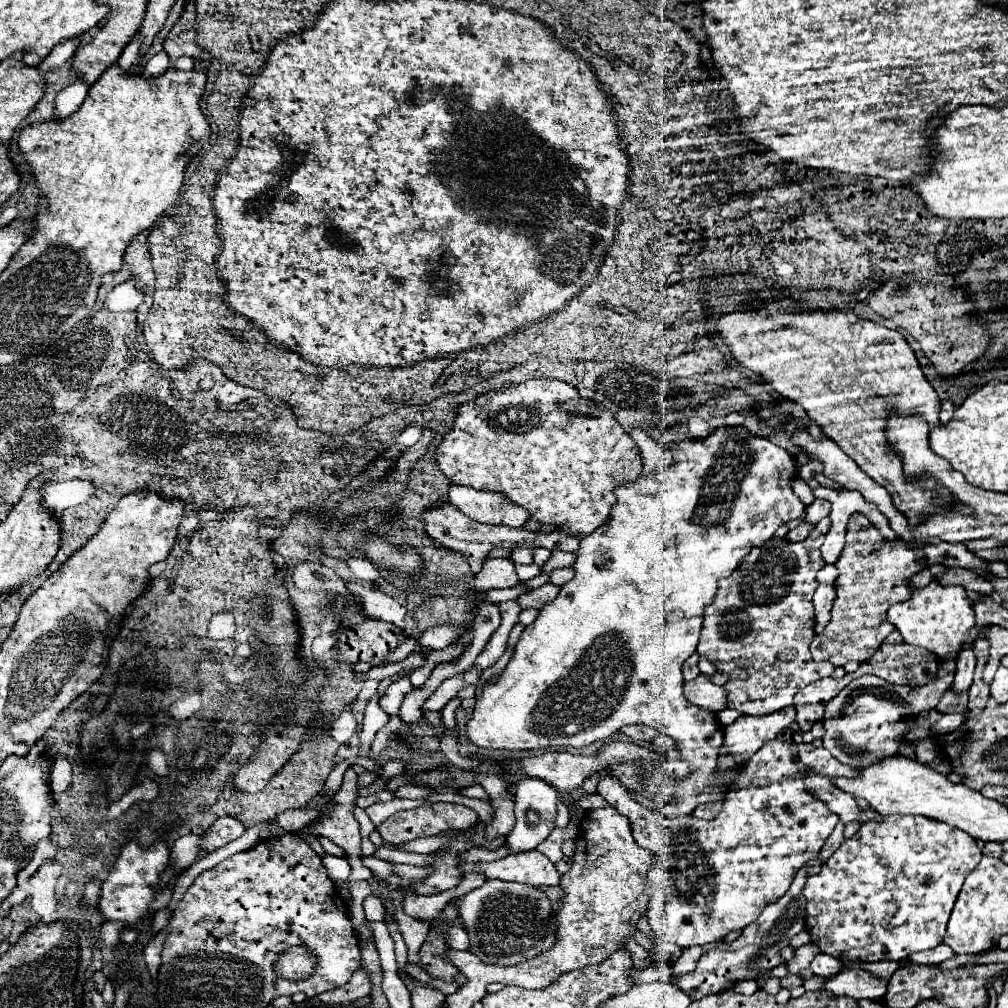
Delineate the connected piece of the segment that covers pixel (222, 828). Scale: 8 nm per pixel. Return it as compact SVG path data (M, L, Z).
M220 817L202 835L202 843L198 845L198 849L206 851L206 853L212 853L214 849L224 847L226 843L238 839L242 833L244 833L244 825L238 819L234 819L234 817Z

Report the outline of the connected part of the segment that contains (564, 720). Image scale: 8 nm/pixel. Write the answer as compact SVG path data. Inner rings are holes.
M720 427L714 431L714 435L710 435L706 439L692 439L692 441L684 439L684 441L672 445L670 451L674 455L674 465L668 471L664 469L664 471L656 473L652 479L638 477L638 481L634 481L634 483L616 487L618 501L614 503L614 507L610 511L610 521L606 525L600 525L592 535L582 537L580 549L576 553L578 559L572 565L574 579L570 583L562 585L560 595L552 603L544 605L540 609L538 619L524 629L522 637L518 639L518 643L514 647L514 655L512 655L510 663L506 665L506 669L502 671L502 675L496 681L490 681L484 685L482 693L476 697L476 707L472 711L472 717L466 723L466 735L480 749L500 749L500 751L532 751L532 749L548 749L548 747L582 749L586 745L592 745L594 741L602 741L602 739L610 737L612 733L620 731L626 725L656 727L658 731L670 735L675 740L676 747L680 749L680 759L694 767L694 773L688 779L674 781L674 789L684 789L684 791L680 791L682 797L678 799L678 801L682 801L680 803L682 811L674 811L674 815L684 815L684 813L692 813L692 809L698 803L718 801L726 795L724 789L716 791L716 787L714 789L708 787L708 783L712 783L718 777L716 763L718 763L718 751L722 746L724 730L714 715L709 714L707 720L697 717L700 708L688 703L682 693L682 685L684 685L682 665L696 651L700 631L702 631L704 607L714 601L716 591L718 591L718 581L722 577L730 577L732 571L738 567L738 563L750 553L750 549L764 545L770 537L774 537L774 533L780 525L802 517L806 505L790 489L790 481L798 477L794 457L788 451L770 443L768 439L750 435L742 427Z

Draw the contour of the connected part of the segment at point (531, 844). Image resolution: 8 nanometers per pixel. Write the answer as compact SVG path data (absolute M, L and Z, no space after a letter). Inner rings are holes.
M522 779L516 785L518 785L516 795L514 795L516 797L516 807L514 807L516 823L514 823L514 829L506 837L506 847L510 849L512 855L536 849L552 833L554 819L556 819L556 797L558 797L554 787L542 779Z

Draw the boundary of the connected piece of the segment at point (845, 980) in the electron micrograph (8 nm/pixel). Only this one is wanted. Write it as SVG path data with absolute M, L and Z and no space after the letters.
M844 969L838 975L826 979L826 989L834 995L880 1001L888 991L888 981L878 979L864 969Z

